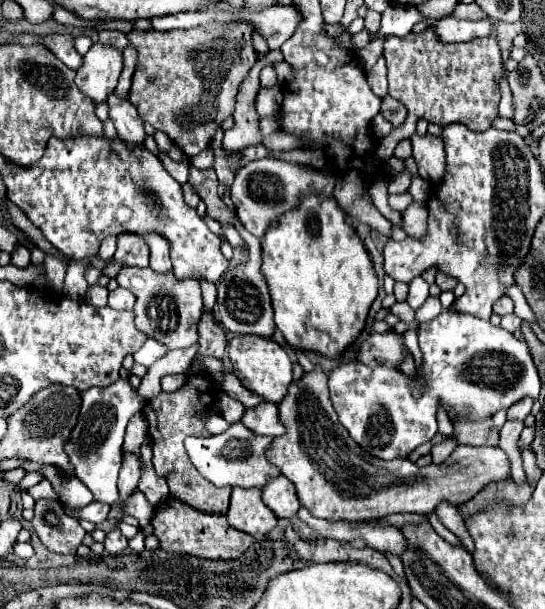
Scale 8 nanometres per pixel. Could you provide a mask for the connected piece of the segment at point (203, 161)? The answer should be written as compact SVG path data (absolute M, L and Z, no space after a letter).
M211 148L203 150L199 156L191 158L191 164L193 164L195 168L199 168L199 170L209 170L209 168L213 168L213 164L215 164L215 154L213 154L213 150L211 150Z

